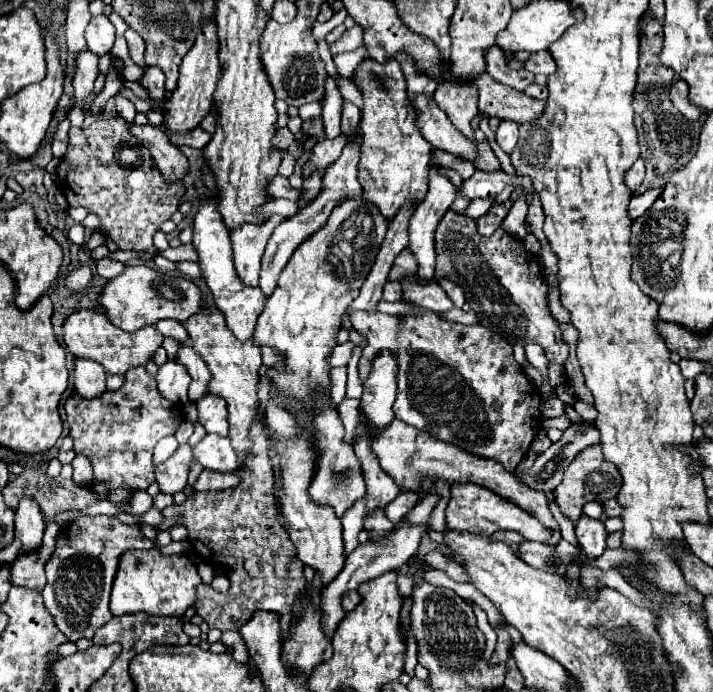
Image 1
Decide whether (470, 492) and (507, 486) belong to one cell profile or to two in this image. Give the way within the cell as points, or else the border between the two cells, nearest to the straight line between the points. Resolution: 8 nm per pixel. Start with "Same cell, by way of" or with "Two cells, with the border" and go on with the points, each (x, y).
Two cells, with the border (454, 482), (476, 483), (476, 485), (481, 485), (490, 489), (490, 491), (494, 491), (496, 495), (507, 499), (510, 503), (517, 504)

